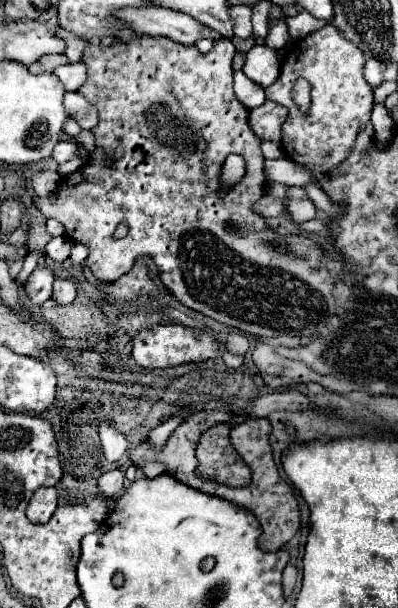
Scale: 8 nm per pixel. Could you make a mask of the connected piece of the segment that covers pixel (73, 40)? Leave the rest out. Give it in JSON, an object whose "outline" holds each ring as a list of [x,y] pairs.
{"outline":[[[62,31],[62,39],[66,39],[66,57],[70,61],[80,61],[82,57],[82,51],[84,51],[87,41],[78,37],[78,35],[72,35],[68,31]]]}

